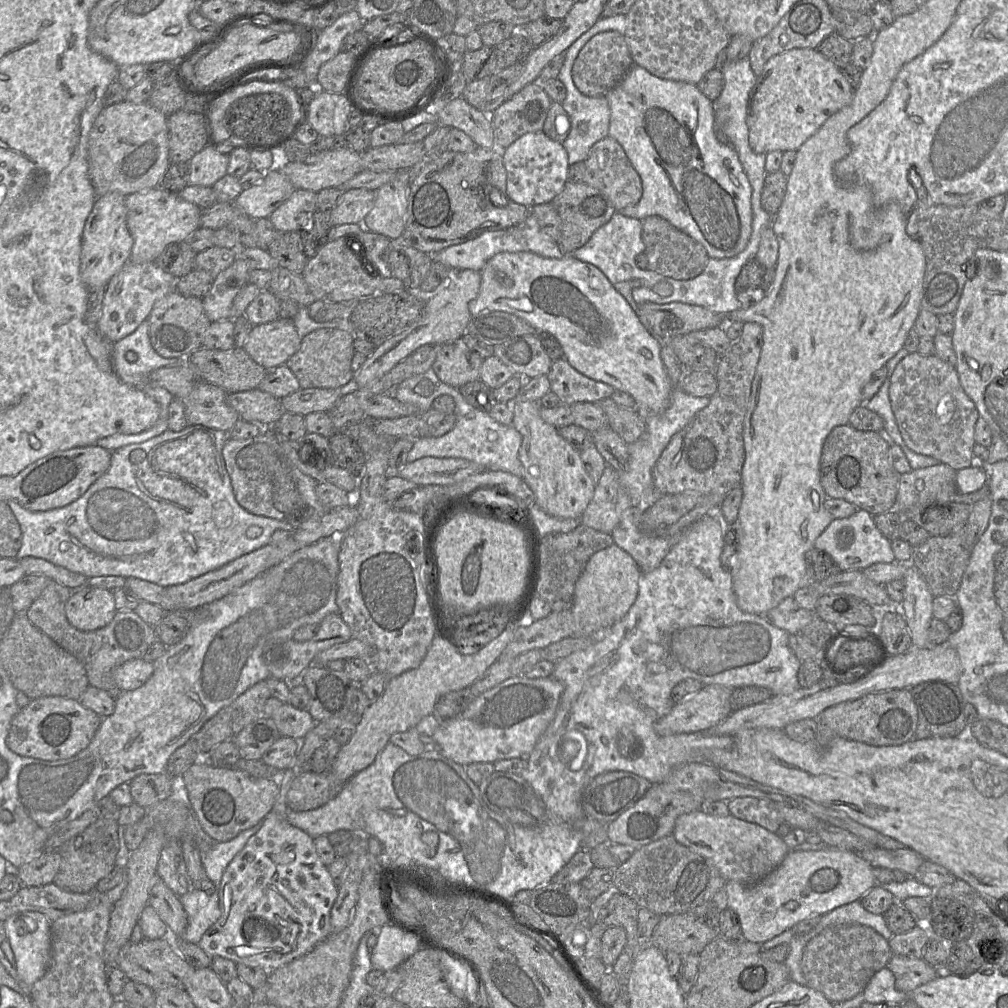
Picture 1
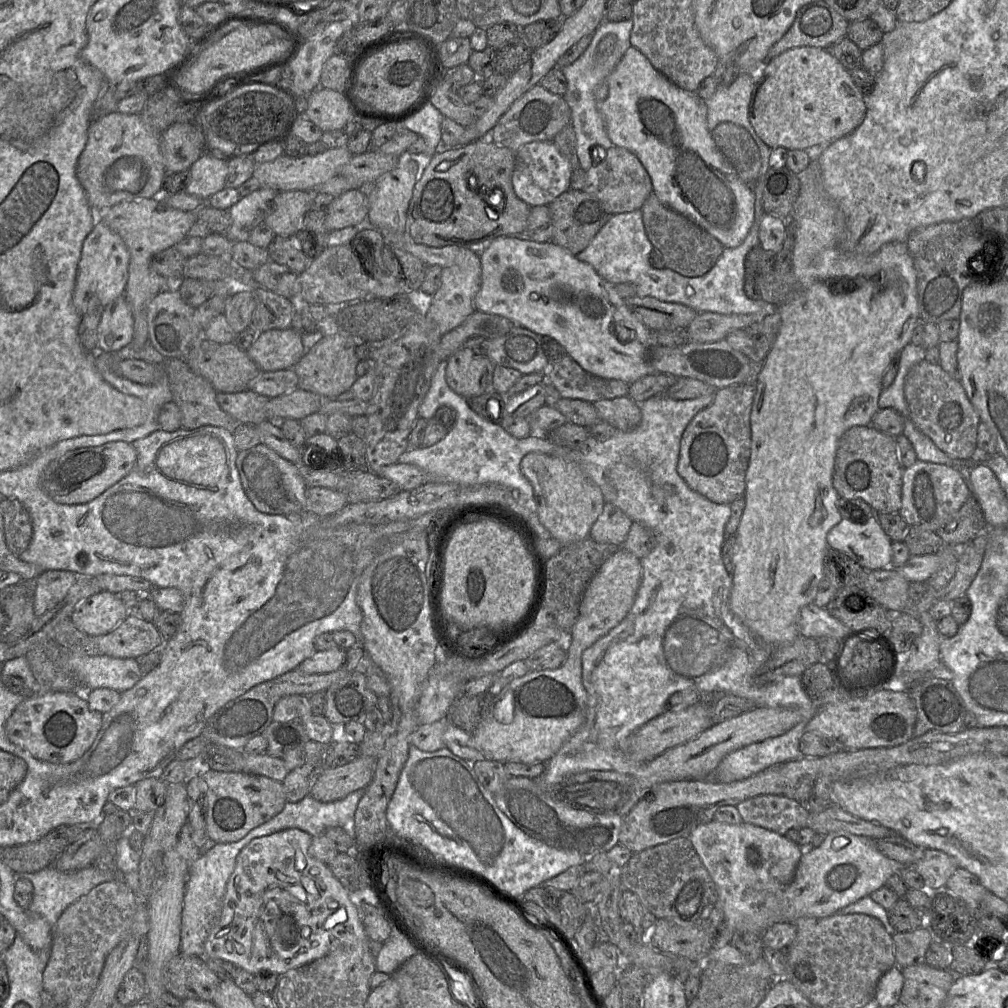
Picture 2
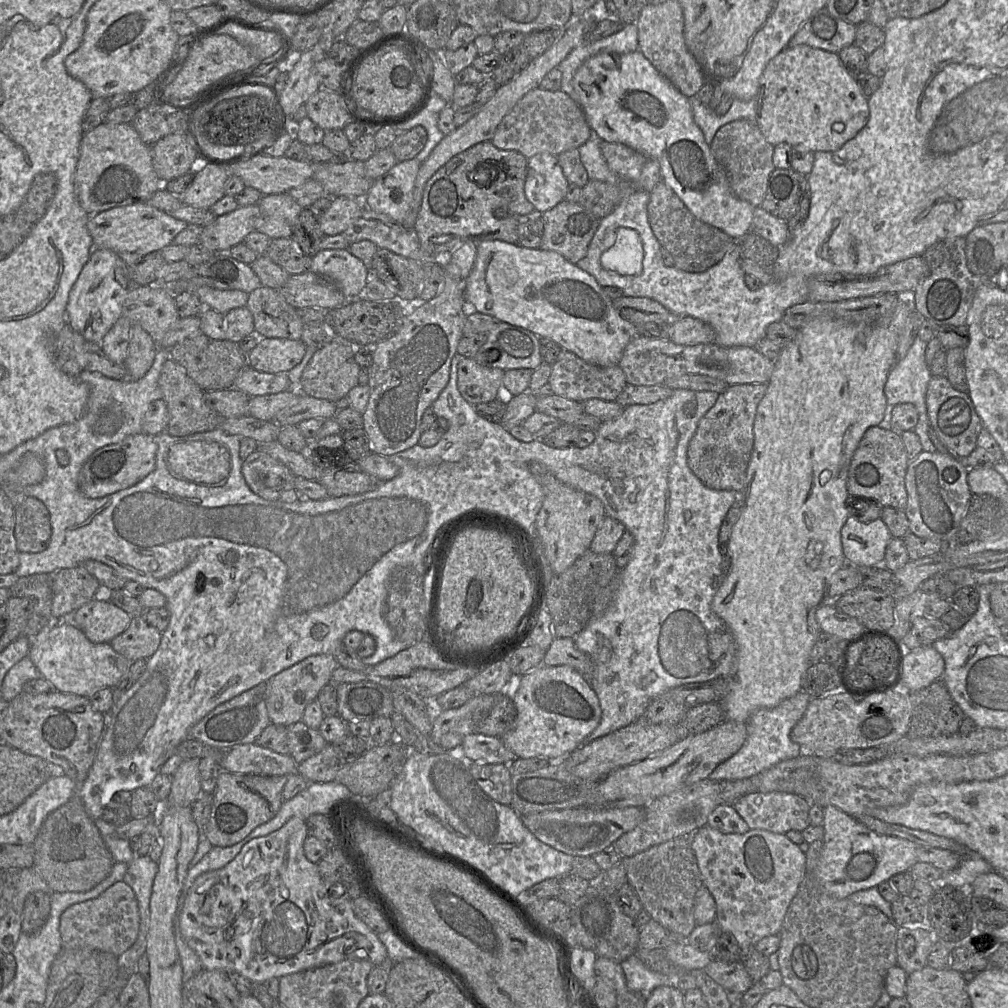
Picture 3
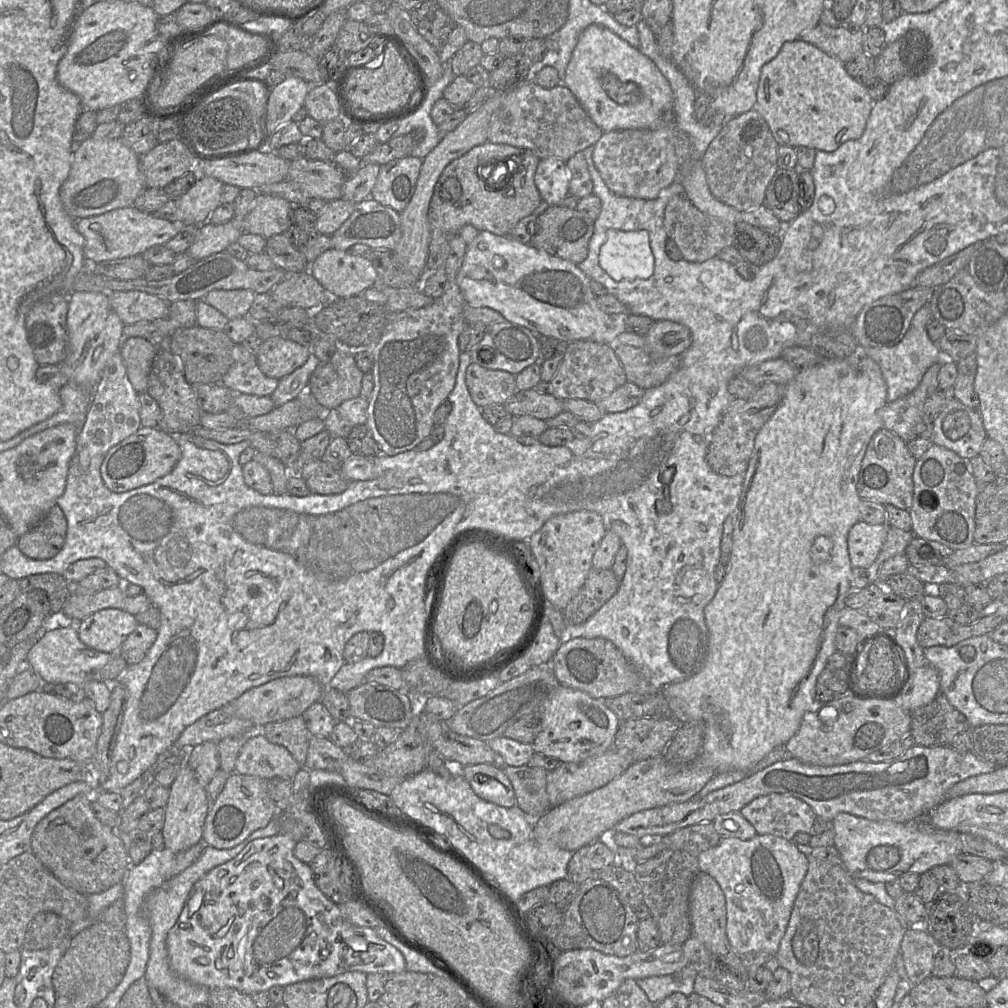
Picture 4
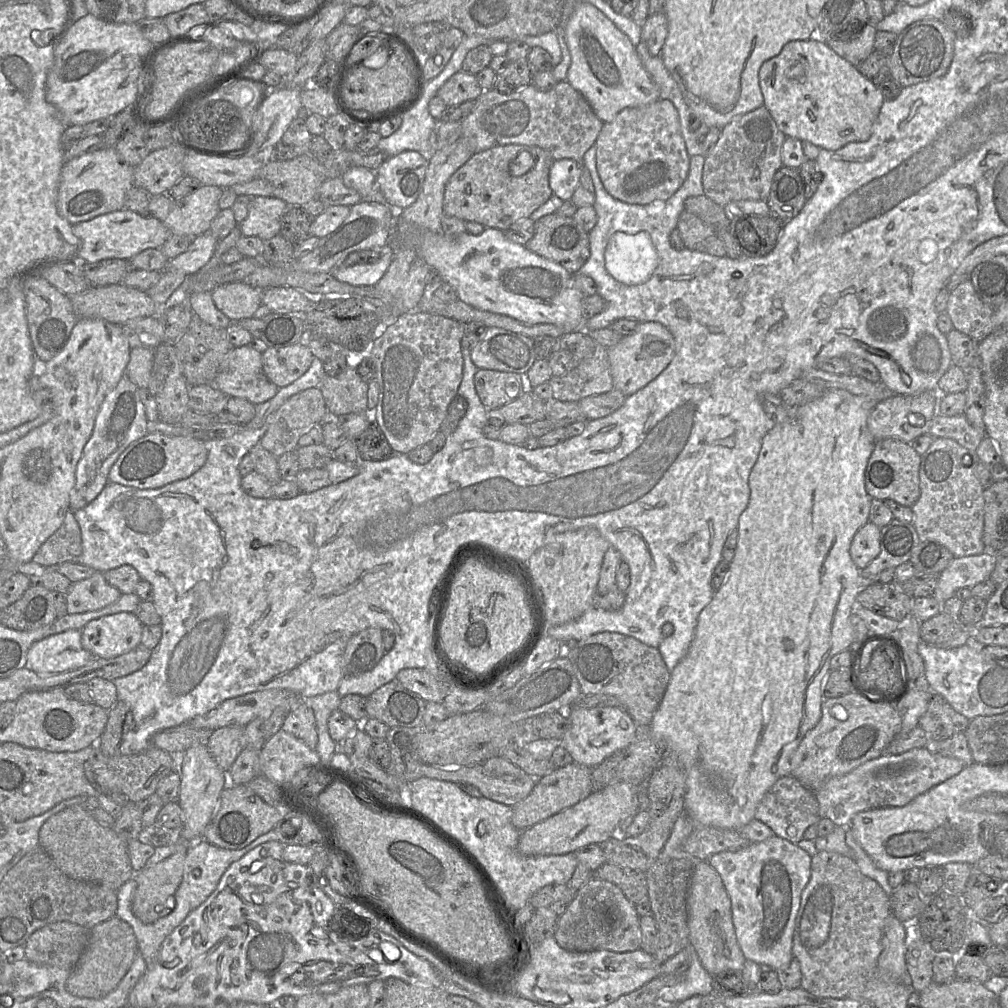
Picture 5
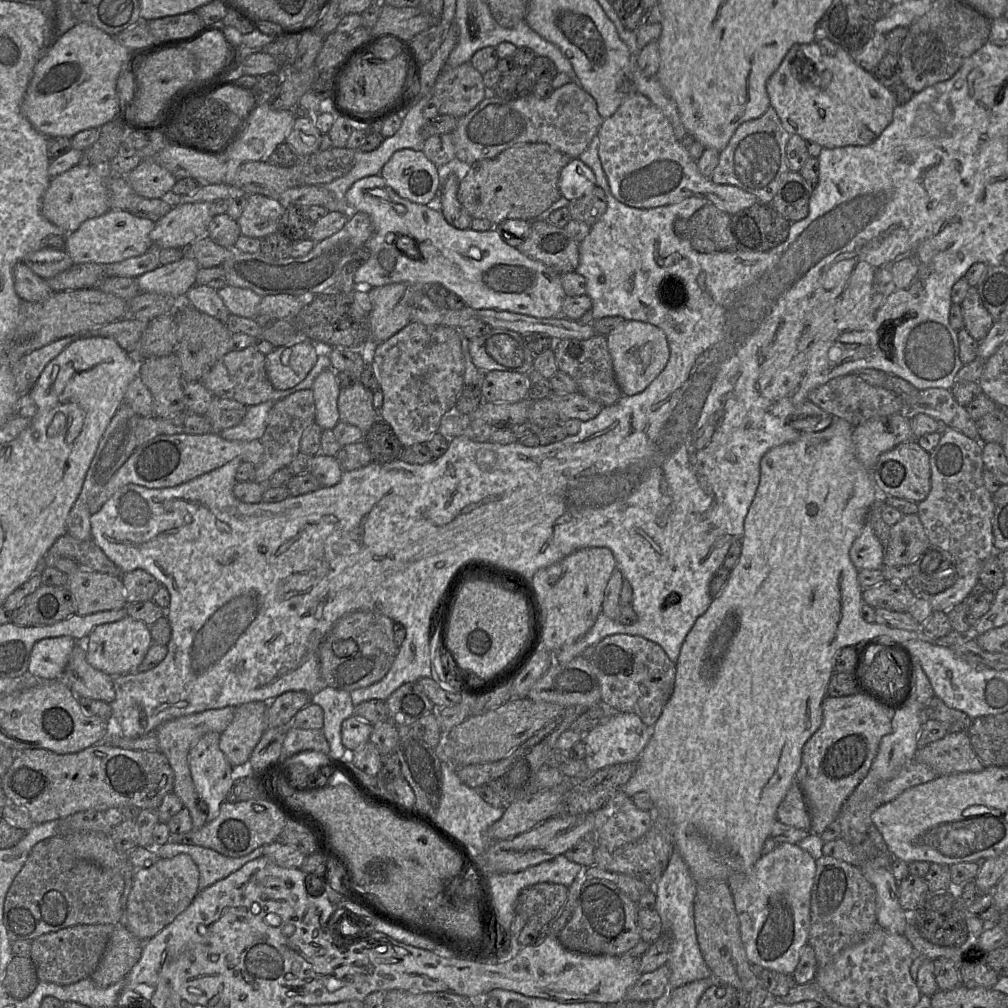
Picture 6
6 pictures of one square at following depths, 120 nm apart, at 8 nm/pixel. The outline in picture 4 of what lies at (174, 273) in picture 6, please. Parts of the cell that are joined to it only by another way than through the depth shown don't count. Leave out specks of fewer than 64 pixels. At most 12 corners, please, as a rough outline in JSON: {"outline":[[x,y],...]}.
{"outline":[[243,219],[199,226],[185,251],[195,261],[225,251],[243,233]]}

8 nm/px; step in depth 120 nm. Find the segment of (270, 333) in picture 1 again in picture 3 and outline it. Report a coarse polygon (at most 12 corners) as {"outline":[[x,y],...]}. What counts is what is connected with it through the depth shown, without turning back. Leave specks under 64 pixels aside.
{"outline":[[259,338],[248,366],[288,372],[301,362],[301,339]]}

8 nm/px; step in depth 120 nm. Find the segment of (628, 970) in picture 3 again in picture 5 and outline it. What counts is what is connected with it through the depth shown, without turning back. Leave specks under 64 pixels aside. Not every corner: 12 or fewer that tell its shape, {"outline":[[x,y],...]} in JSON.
{"outline":[[694,946],[686,978],[664,988],[658,1001],[679,1003],[714,990],[714,977],[703,968]]}

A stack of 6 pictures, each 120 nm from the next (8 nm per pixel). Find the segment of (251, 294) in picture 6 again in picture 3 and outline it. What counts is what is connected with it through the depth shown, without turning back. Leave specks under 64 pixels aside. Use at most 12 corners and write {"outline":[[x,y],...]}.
{"outline":[[201,286],[195,293],[205,309],[222,315],[247,305],[248,293]]}

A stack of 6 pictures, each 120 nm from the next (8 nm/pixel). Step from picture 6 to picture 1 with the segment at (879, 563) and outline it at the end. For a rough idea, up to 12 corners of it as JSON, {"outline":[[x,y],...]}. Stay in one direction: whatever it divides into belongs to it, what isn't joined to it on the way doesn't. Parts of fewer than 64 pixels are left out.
{"outline":[[862,509],[815,540],[842,571],[896,561],[892,542]]}

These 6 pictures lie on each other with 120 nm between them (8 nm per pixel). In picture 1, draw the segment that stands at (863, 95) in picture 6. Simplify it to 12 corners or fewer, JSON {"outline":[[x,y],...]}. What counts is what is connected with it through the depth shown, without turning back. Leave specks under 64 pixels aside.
{"outline":[[817,49],[771,57],[750,91],[752,151],[797,151],[854,90]]}

